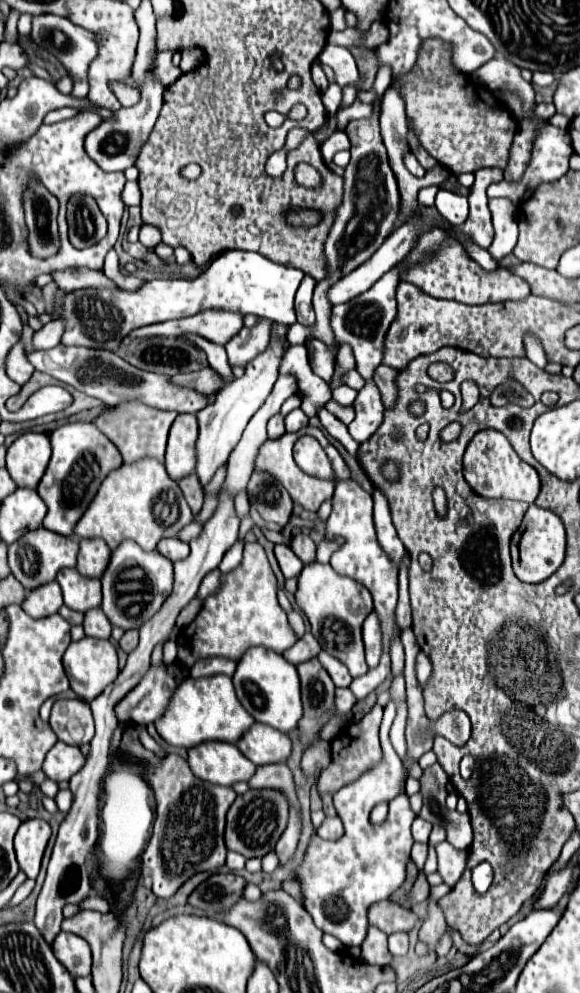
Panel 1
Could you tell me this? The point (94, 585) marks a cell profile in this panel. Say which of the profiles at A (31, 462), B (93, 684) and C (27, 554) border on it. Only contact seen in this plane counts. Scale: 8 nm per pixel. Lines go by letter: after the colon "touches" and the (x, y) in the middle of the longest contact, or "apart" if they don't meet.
A: apart
B: apart
C: touches (62, 568)

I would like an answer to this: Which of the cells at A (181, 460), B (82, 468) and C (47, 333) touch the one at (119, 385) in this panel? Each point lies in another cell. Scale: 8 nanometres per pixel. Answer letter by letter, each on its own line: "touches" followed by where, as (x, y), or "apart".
A: touches (187, 412)
B: apart
C: touches (48, 348)

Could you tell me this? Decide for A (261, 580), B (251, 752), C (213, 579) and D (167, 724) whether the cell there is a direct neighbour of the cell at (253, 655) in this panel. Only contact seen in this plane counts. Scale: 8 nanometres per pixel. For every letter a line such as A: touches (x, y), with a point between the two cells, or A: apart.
A: touches (262, 647)
B: touches (271, 727)
C: apart
D: touches (240, 701)

